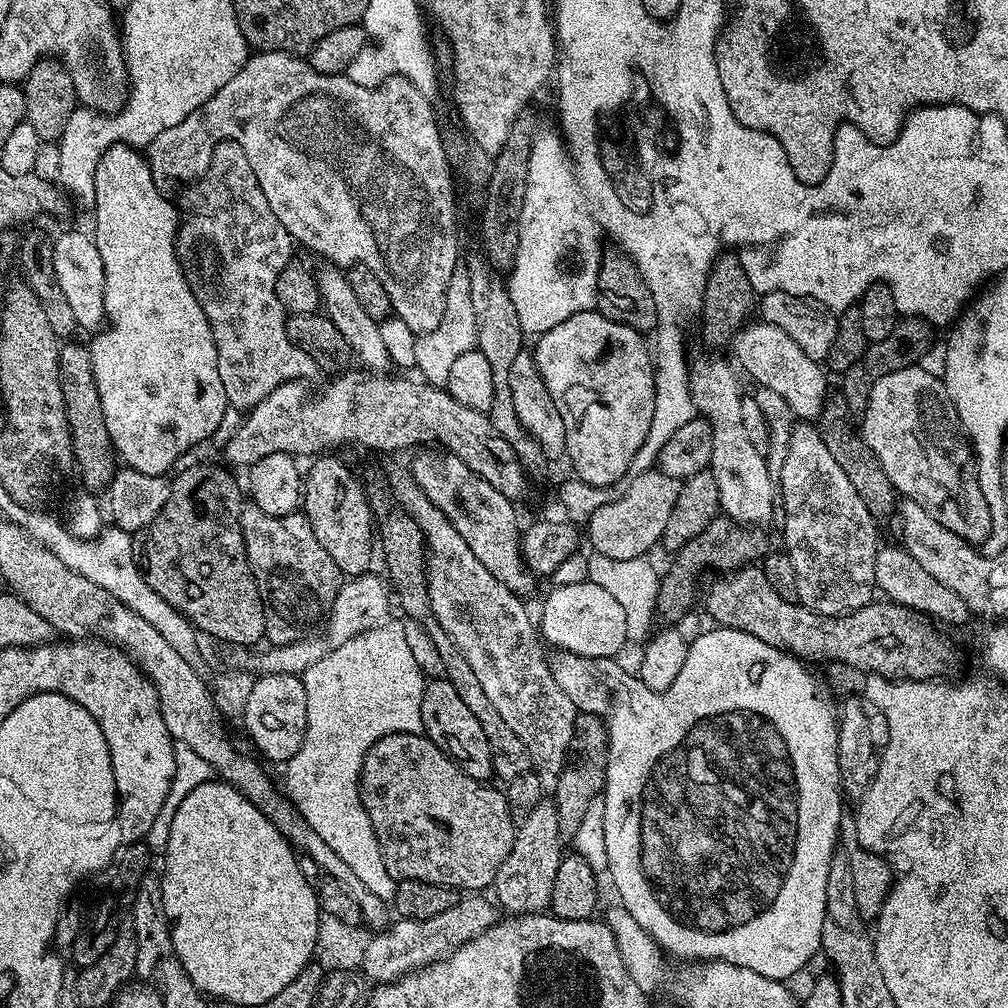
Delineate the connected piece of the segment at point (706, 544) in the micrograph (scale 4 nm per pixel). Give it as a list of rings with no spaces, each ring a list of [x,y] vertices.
[[[718,515],[710,522],[710,526],[706,526],[706,530],[702,530],[702,534],[698,534],[698,538],[690,538],[690,542],[686,542],[680,548],[675,549],[674,555],[676,556],[672,560],[672,565],[668,568],[668,573],[663,573],[660,576],[660,593],[656,599],[656,614],[657,617],[664,622],[677,622],[684,615],[691,613],[694,606],[692,603],[697,603],[698,592],[696,596],[696,579],[703,574],[707,568],[717,568],[717,573],[731,574],[739,572],[741,568],[751,565],[753,562],[763,561],[764,557],[768,555],[770,551],[770,545],[768,545],[768,536],[764,533],[765,529],[760,526],[745,526],[742,524],[736,524],[729,516]]]

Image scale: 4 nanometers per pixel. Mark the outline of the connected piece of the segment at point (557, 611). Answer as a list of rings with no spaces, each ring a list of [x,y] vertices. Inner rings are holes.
[[[586,579],[574,586],[556,586],[544,600],[544,609],[538,616],[538,632],[560,652],[572,652],[575,656],[602,658],[615,657],[628,640],[626,614],[622,606],[602,586]]]

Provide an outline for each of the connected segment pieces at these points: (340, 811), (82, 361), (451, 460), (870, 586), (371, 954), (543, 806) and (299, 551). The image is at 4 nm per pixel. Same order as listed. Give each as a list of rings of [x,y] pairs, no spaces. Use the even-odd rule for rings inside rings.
[[[381,622],[375,628],[366,630],[350,642],[338,646],[328,653],[314,666],[310,666],[302,674],[304,689],[306,690],[306,738],[294,754],[294,758],[286,761],[288,768],[288,784],[292,787],[290,803],[296,809],[300,819],[305,820],[350,866],[354,878],[370,890],[370,894],[378,894],[386,902],[395,901],[397,880],[392,877],[390,870],[386,870],[384,855],[380,849],[378,838],[374,834],[374,826],[360,800],[360,771],[364,765],[364,756],[382,738],[392,734],[423,733],[422,726],[422,694],[426,676],[420,673],[420,664],[416,661],[416,652],[404,633],[400,624]]]
[[[64,342],[60,344],[60,353],[58,354],[58,382],[60,383],[60,389],[62,390],[62,402],[64,403],[64,416],[68,420],[68,429],[70,430],[70,438],[72,439],[72,454],[74,457],[75,467],[80,468],[80,480],[85,484],[83,486],[88,490],[100,490],[107,489],[108,485],[112,483],[112,479],[115,478],[118,471],[118,457],[116,454],[116,448],[110,442],[110,430],[106,430],[106,418],[102,415],[102,398],[98,398],[98,386],[94,382],[94,370],[92,369],[92,363],[90,362],[90,354],[88,348],[85,345],[80,344],[68,344],[72,342]]]
[[[420,453],[412,462],[410,476],[413,483],[442,510],[474,556],[498,582],[519,596],[526,595],[536,580],[533,573],[523,566],[522,524],[518,522],[517,505],[494,489],[490,482],[478,477],[456,456],[440,456]]]
[[[797,423],[784,454],[780,472],[778,468],[778,496],[782,501],[782,512],[784,508],[782,548],[787,552],[790,562],[794,562],[794,574],[798,578],[796,600],[803,607],[823,616],[847,616],[849,612],[857,612],[862,606],[873,603],[877,591],[874,578],[874,558],[878,547],[877,517],[866,510],[866,502],[862,502],[858,490],[854,490],[854,485],[850,483],[850,478],[846,478],[846,470],[834,462],[834,454],[830,454],[815,423]]]
[[[472,894],[466,896],[466,899],[459,899],[454,906],[437,917],[397,919],[388,928],[371,937],[360,967],[361,971],[367,979],[372,978],[378,984],[392,983],[410,972],[420,971],[434,961],[443,960],[464,942],[473,940],[497,923],[497,909],[494,906],[493,908],[482,896]]]
[[[541,802],[534,806],[530,818],[519,821],[514,838],[512,852],[502,862],[494,881],[496,896],[500,899],[499,907],[513,917],[540,914],[552,903],[552,887],[554,874],[558,874],[562,837],[558,826],[556,805],[552,802]]]
[[[248,502],[240,509],[240,529],[248,555],[248,568],[264,603],[267,643],[272,646],[290,644],[315,633],[332,611],[342,573],[338,566],[334,566],[334,558],[330,558],[330,554],[322,550],[318,538],[314,538],[314,530],[310,530],[310,522],[303,511],[275,516]]]

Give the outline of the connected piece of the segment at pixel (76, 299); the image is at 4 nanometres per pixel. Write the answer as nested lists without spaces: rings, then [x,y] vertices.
[[[64,232],[53,244],[50,244],[50,255],[56,281],[66,298],[66,303],[70,306],[70,311],[74,313],[77,329],[85,328],[88,334],[103,329],[106,324],[104,267],[102,266],[102,254],[98,254],[95,239],[89,233],[87,236],[84,232]]]

